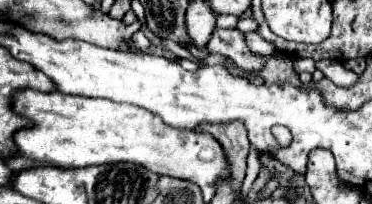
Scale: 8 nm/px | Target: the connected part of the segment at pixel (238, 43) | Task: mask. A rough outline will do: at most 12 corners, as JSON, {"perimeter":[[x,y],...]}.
{"perimeter":[[216,27],[208,51],[232,59],[242,69],[260,69],[238,29]]}

